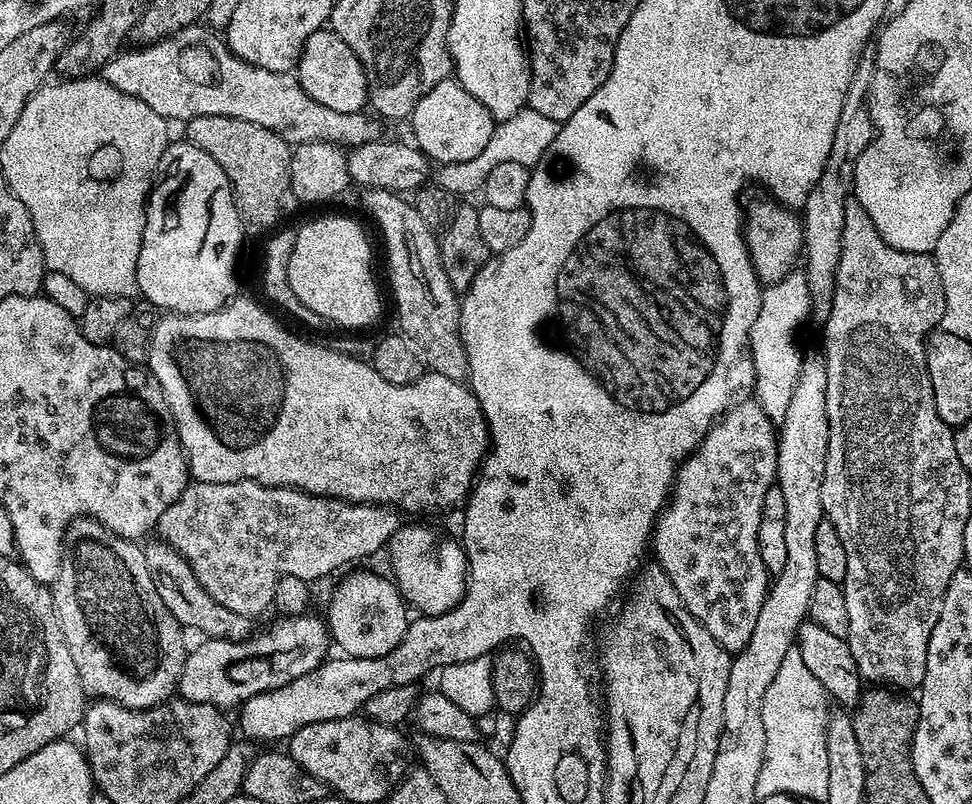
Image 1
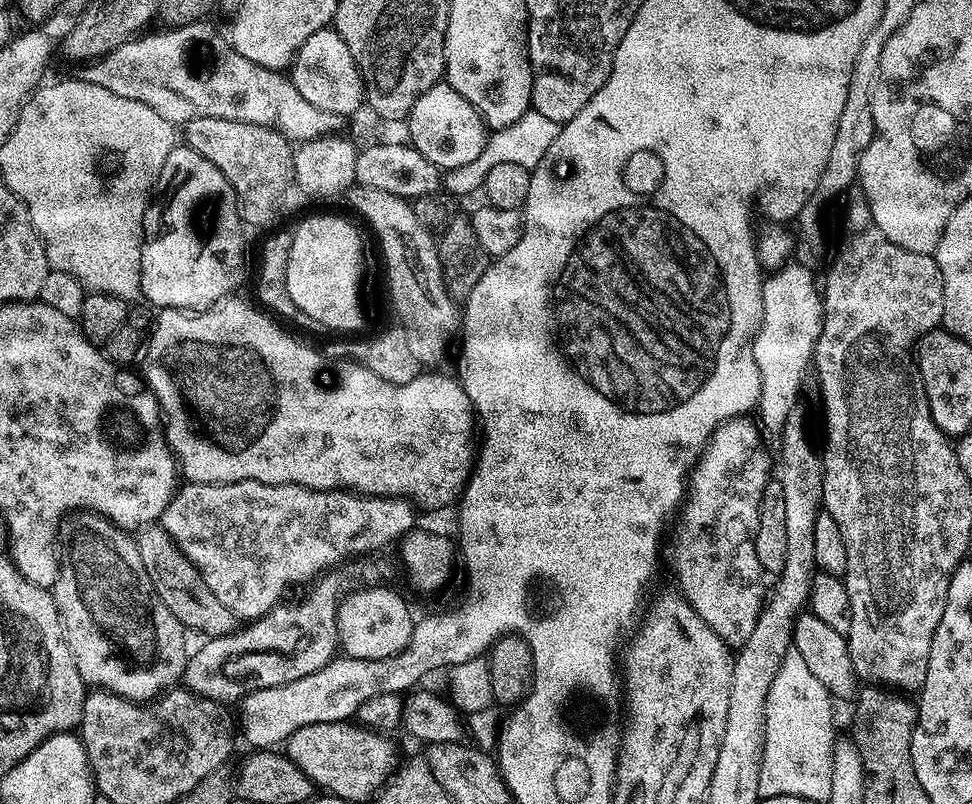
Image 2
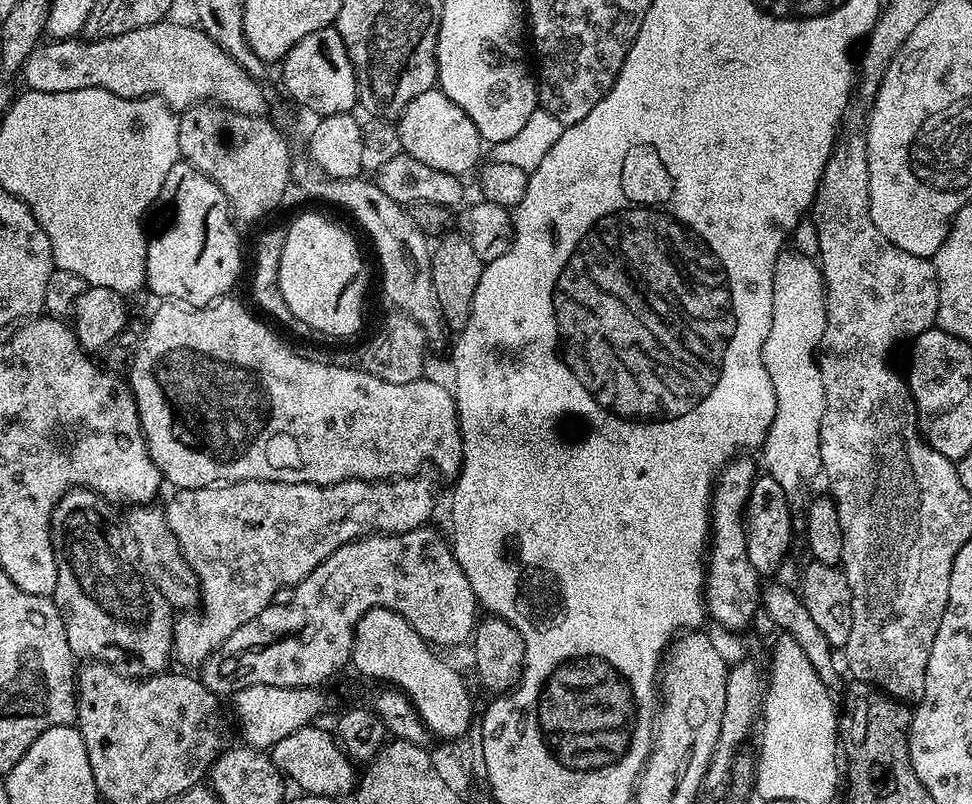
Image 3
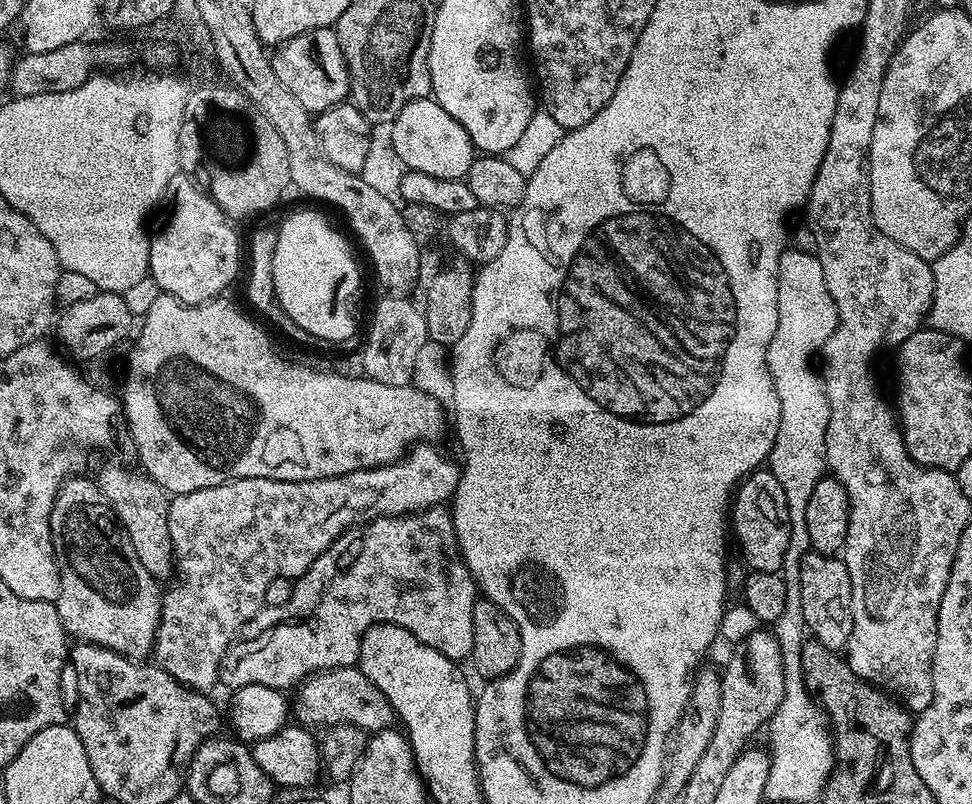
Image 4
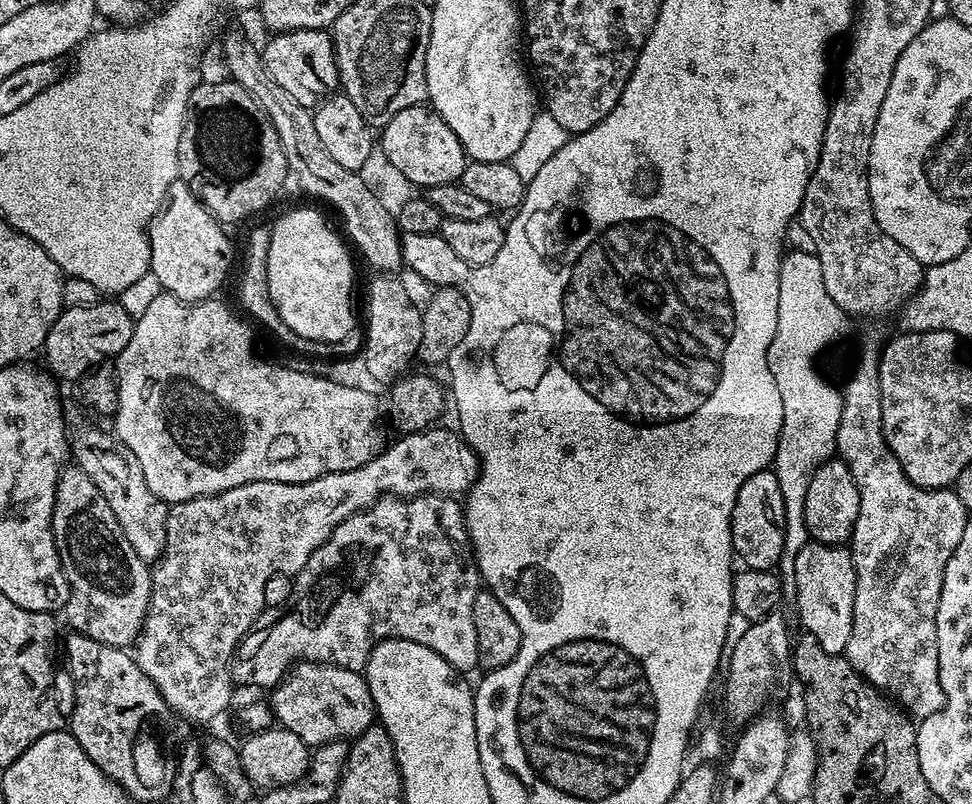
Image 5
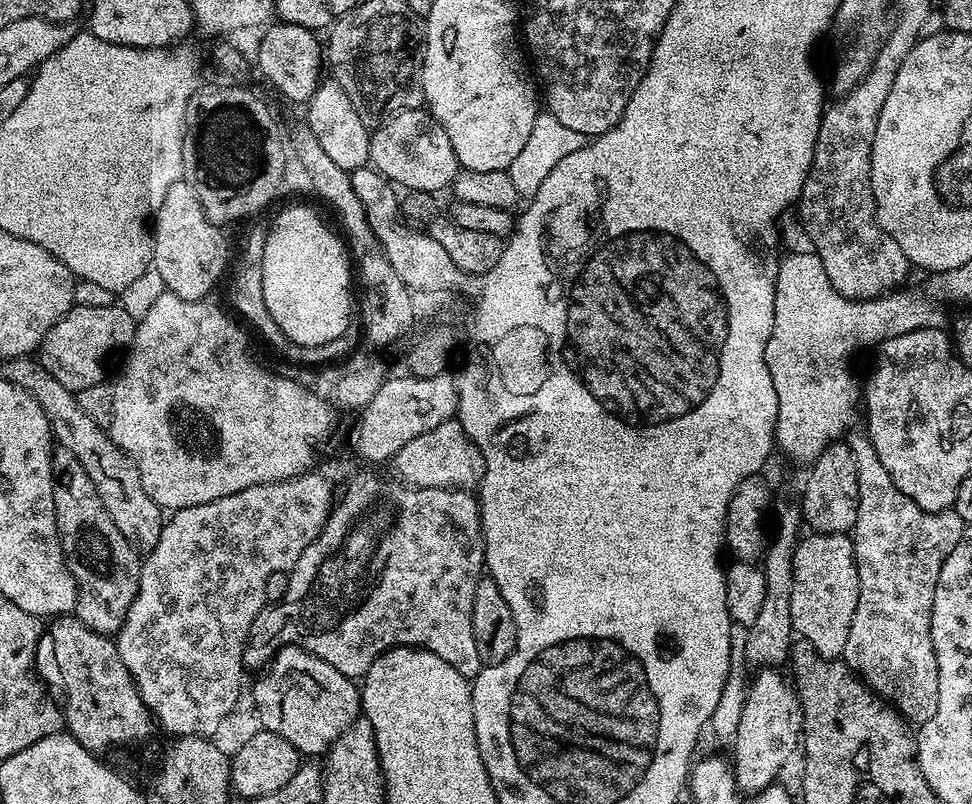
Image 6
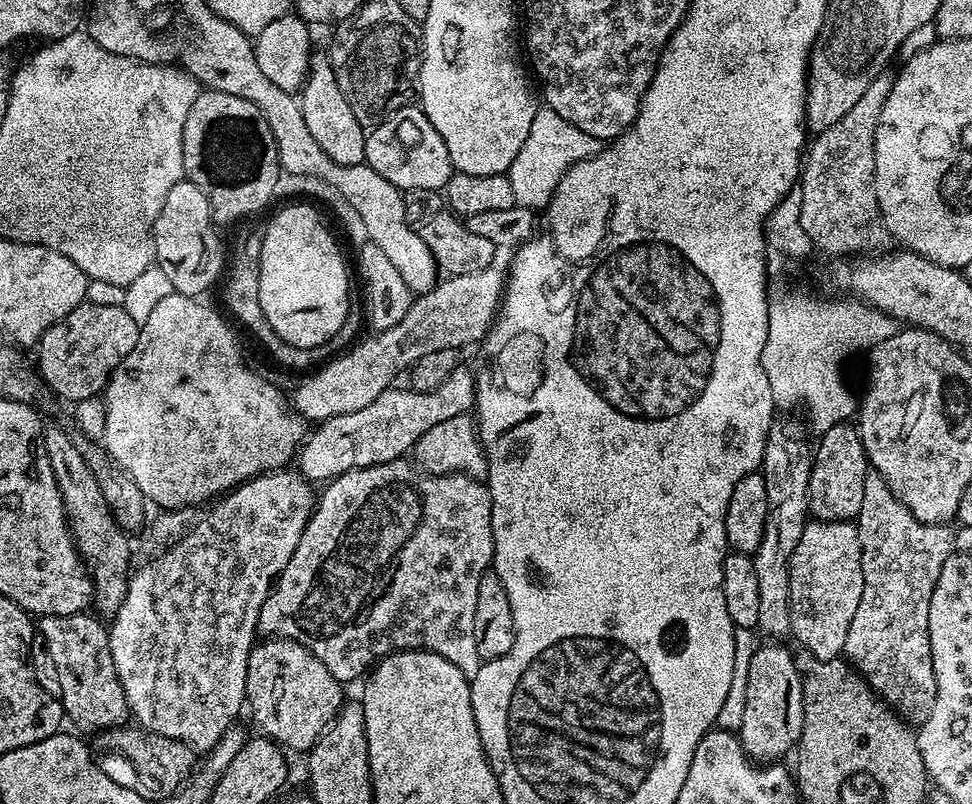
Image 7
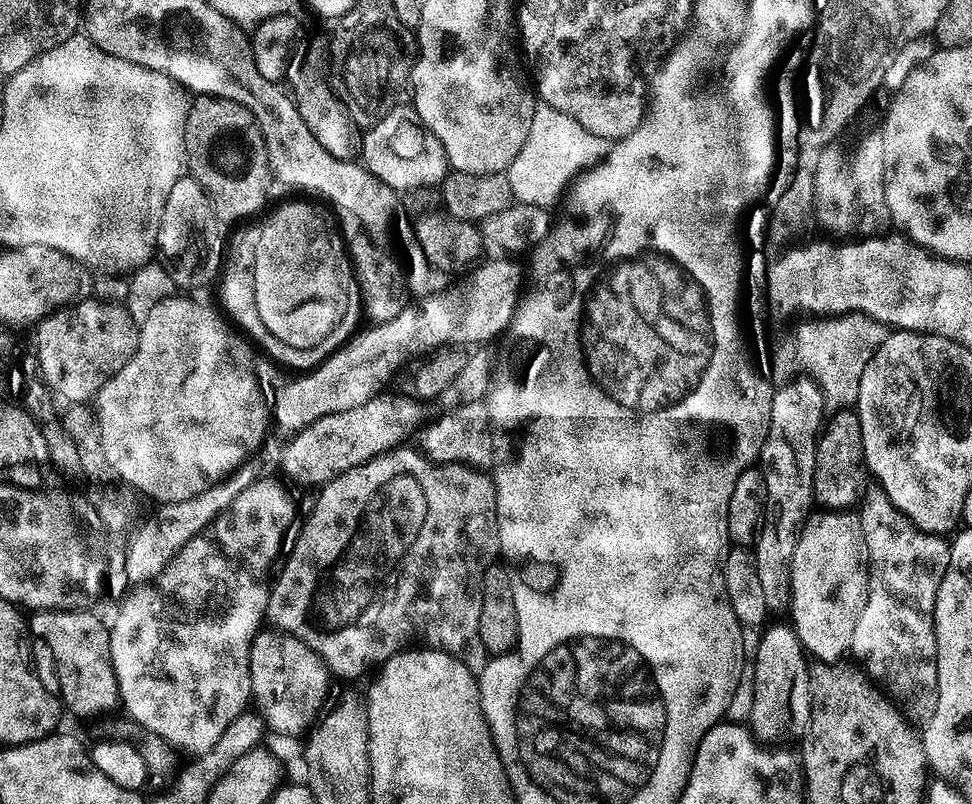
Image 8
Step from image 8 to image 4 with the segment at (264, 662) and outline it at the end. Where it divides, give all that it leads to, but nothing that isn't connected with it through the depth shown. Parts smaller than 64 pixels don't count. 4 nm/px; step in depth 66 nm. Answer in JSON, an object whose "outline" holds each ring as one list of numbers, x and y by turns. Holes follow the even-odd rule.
{"outline":[[359,667,332,668,329,672,315,672,295,689,294,716,301,725,331,726,334,724,353,724,358,726,365,734,381,732,383,728,393,727,394,713,390,702,362,674]]}

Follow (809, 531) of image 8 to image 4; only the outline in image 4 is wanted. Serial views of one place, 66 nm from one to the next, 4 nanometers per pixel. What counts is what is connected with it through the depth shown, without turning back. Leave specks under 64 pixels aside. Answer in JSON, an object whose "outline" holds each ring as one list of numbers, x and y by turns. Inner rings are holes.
{"outline":[[810,551,802,558,802,586,800,605,805,629,831,652,847,649,852,633,852,587,850,574,839,555,827,556]]}

